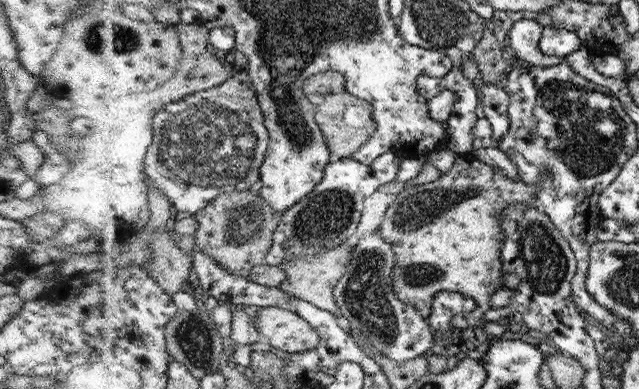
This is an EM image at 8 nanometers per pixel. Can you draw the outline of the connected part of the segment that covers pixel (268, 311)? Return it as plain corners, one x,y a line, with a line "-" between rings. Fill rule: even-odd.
261,307
258,325
265,341
288,353
308,352
319,348
322,338
309,320
296,310

